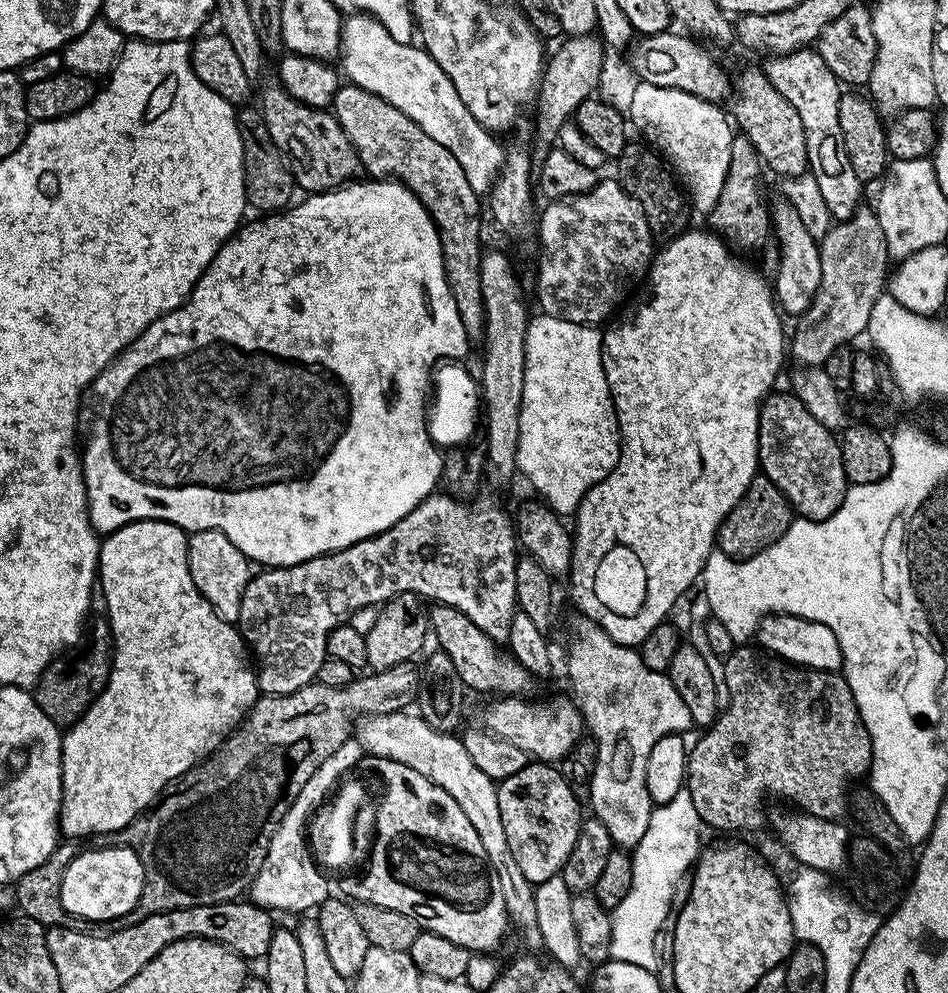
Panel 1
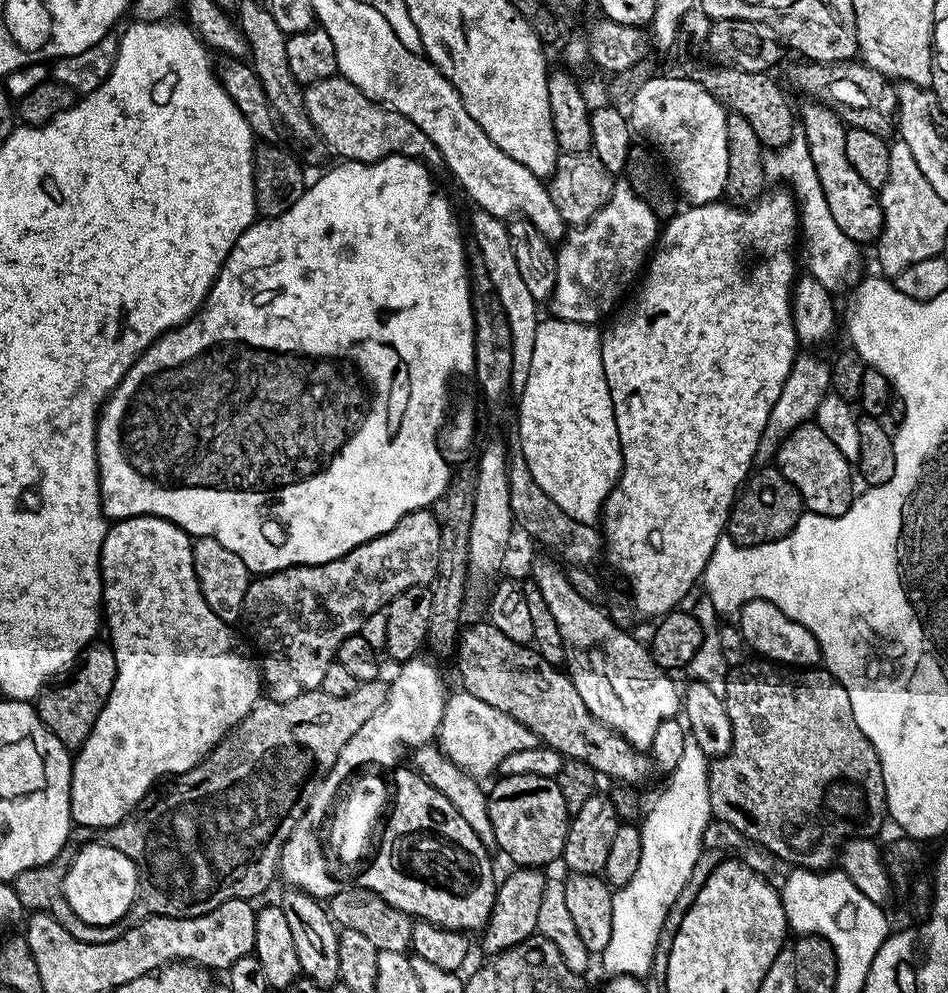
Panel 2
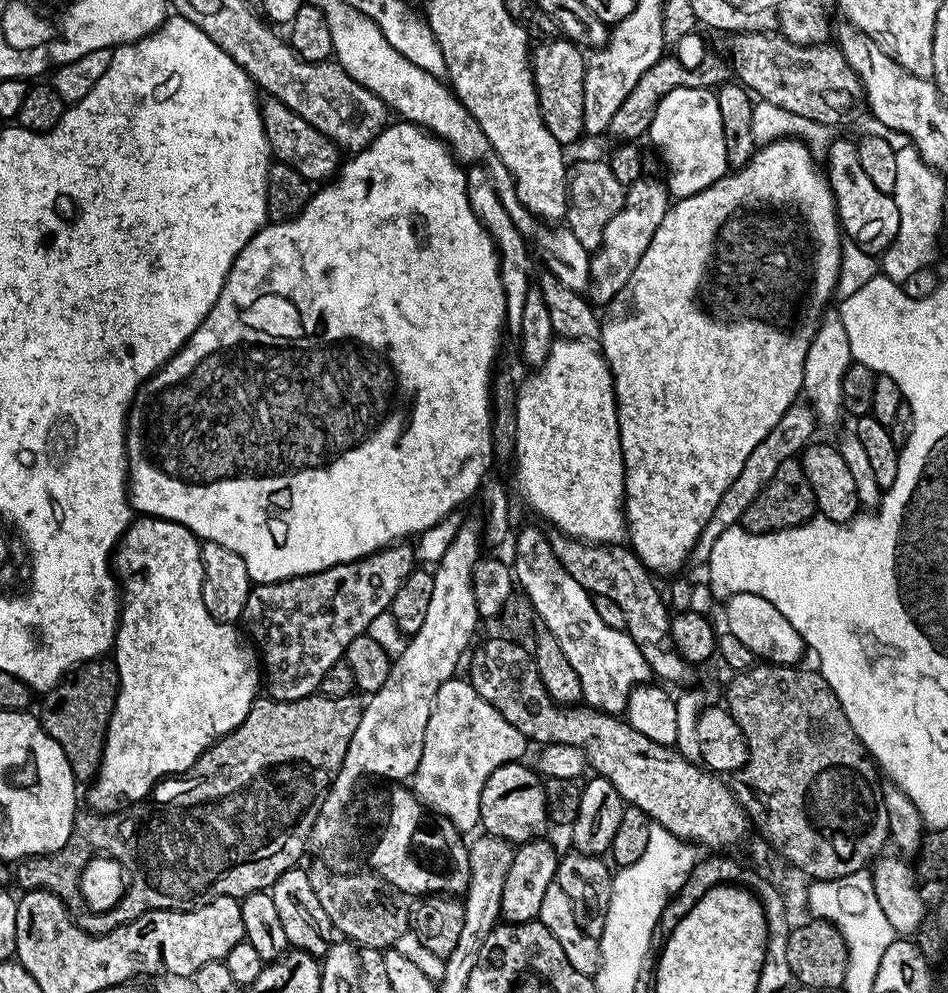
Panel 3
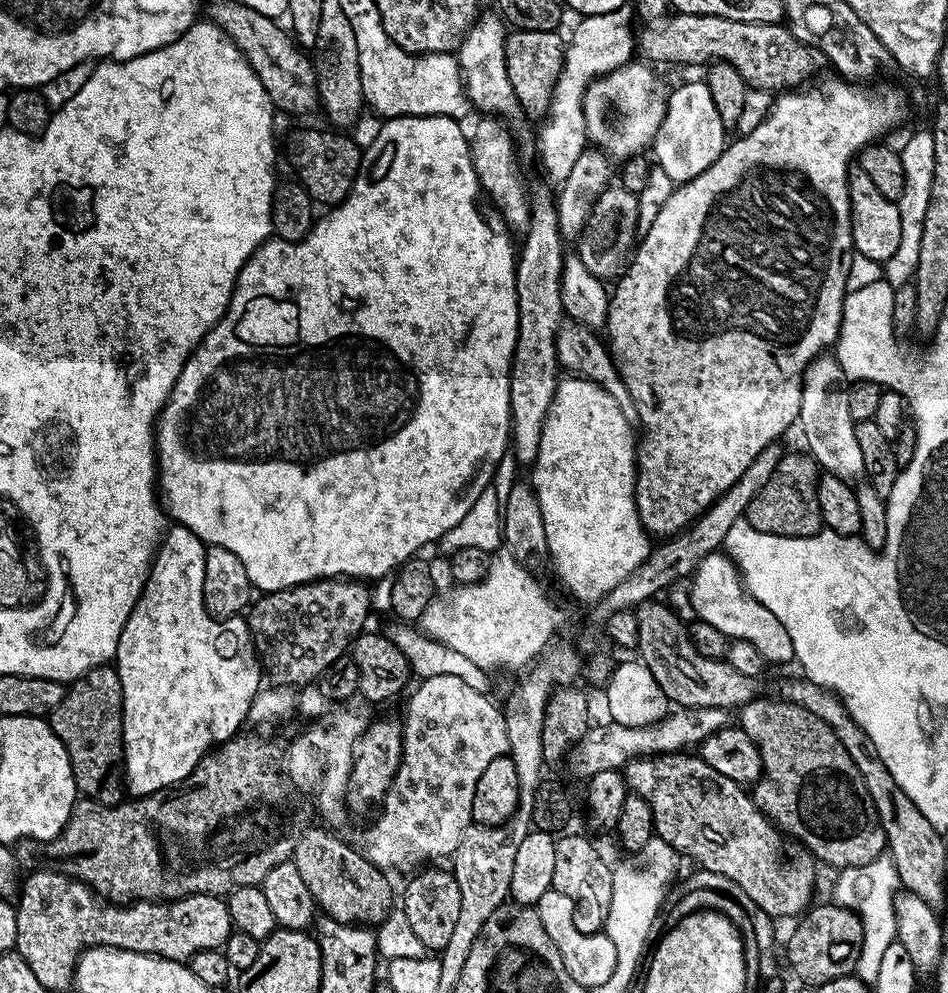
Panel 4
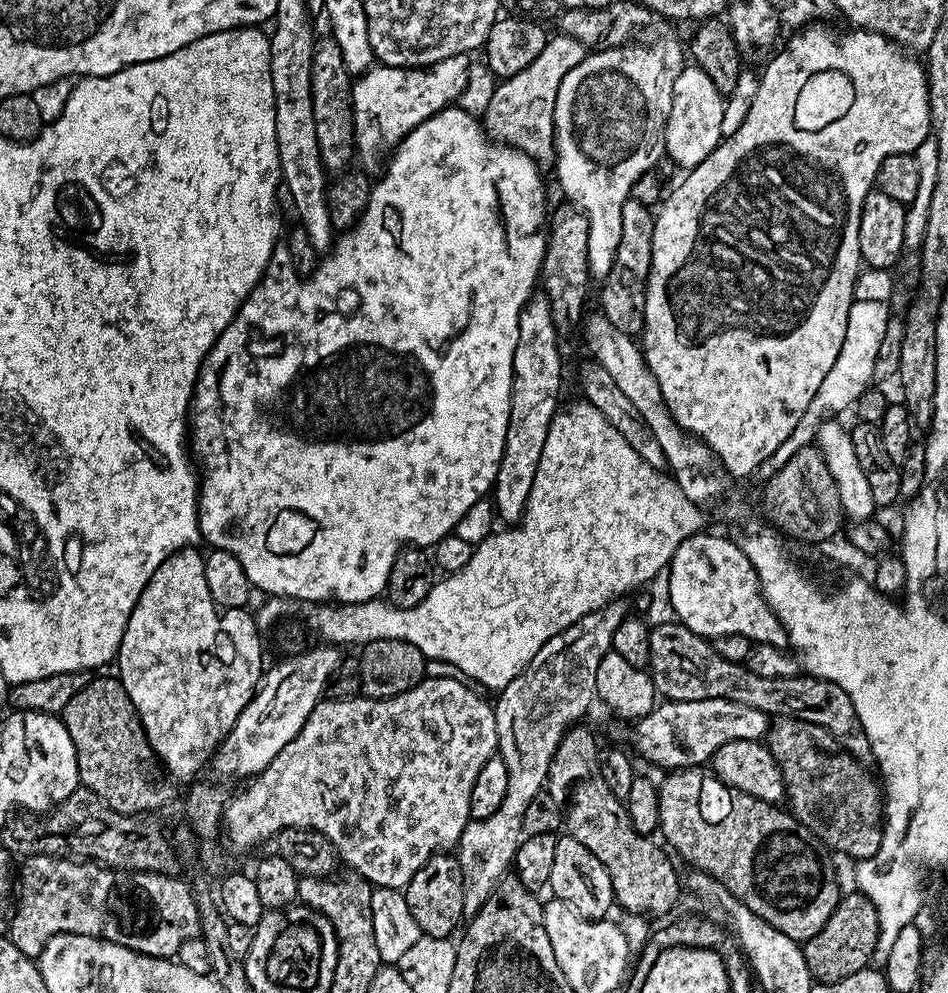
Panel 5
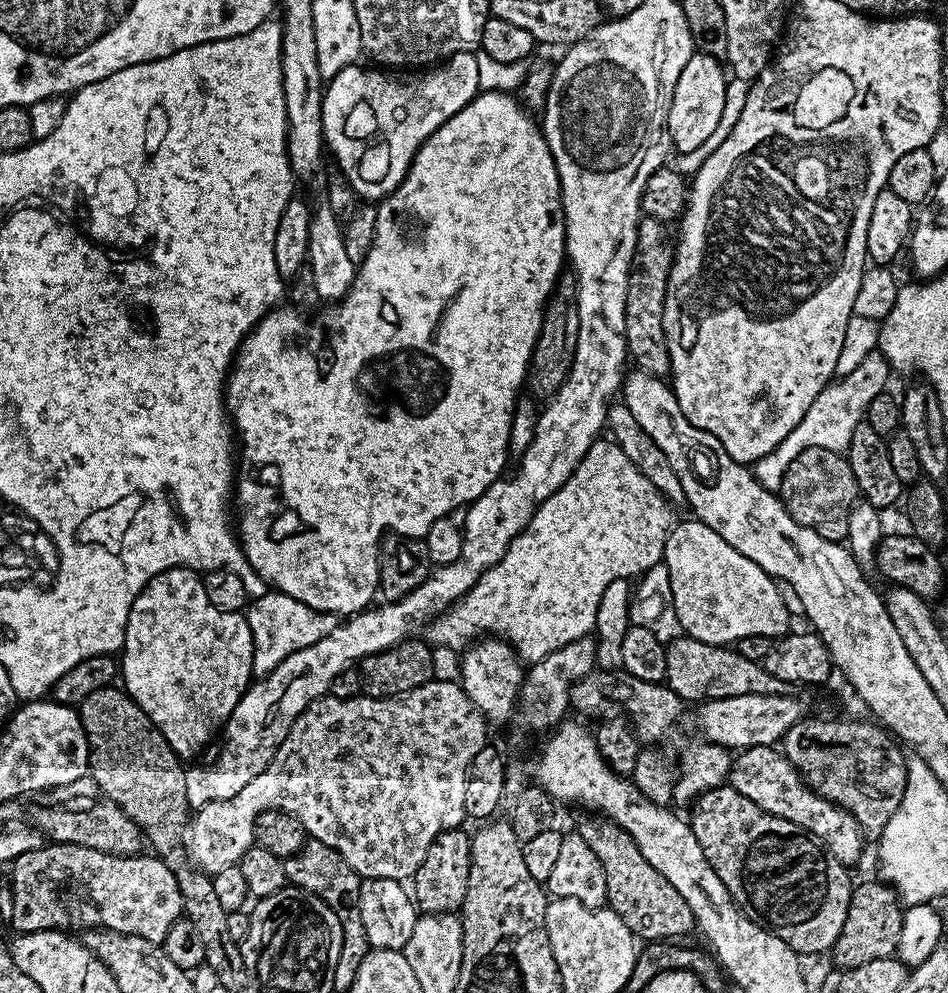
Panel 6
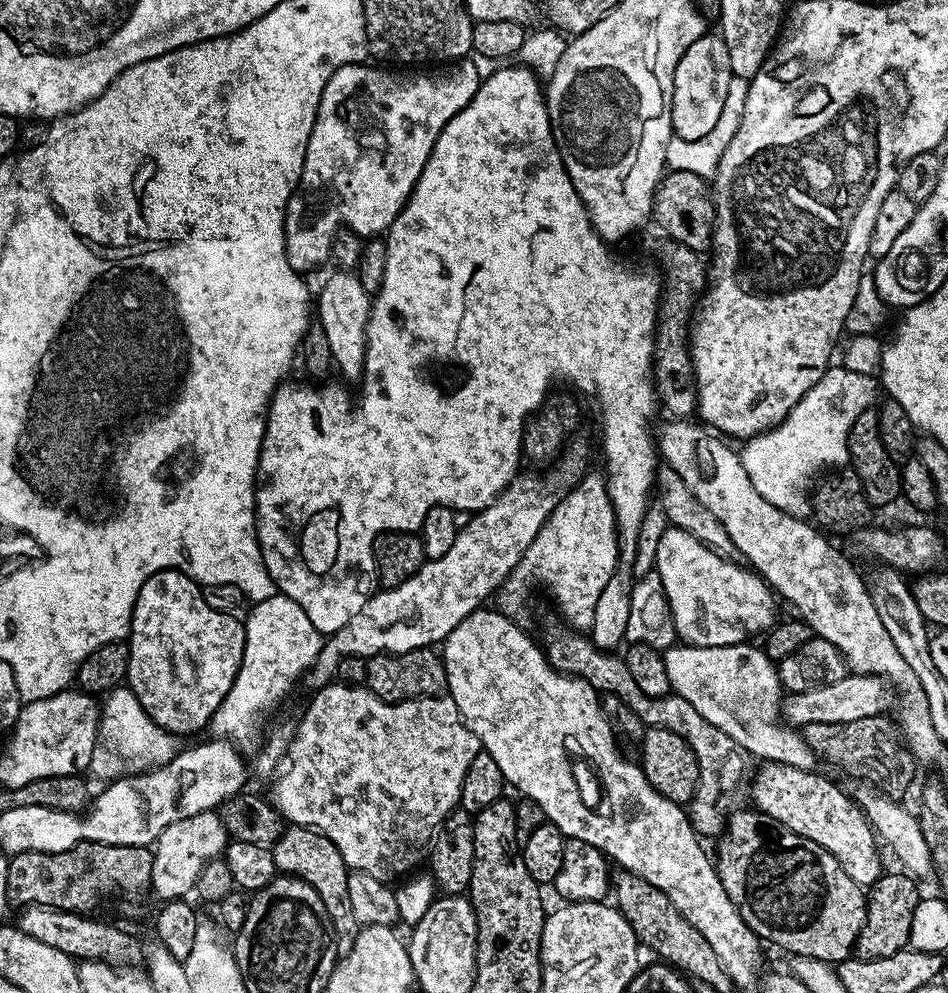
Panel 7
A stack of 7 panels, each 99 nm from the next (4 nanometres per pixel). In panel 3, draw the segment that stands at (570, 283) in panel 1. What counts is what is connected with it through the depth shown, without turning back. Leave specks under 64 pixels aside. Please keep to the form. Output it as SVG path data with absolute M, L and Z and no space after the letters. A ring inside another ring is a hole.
M641 178L629 185L625 191L624 206L607 223L603 230L603 242L593 253L591 260L591 278L589 280L588 298L596 306L606 306L626 286L639 259L646 252L650 241L670 207L670 197L663 183Z

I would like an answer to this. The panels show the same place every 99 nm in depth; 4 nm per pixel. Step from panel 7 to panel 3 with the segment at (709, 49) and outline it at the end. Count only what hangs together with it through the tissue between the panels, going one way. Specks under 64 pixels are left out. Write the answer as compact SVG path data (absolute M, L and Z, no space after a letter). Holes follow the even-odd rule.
M707 88L670 90L670 94L658 102L658 110L654 110L646 136L652 139L653 146L657 148L655 151L663 167L664 164L668 167L667 192L669 197L676 200L685 200L706 190L730 171L715 91Z

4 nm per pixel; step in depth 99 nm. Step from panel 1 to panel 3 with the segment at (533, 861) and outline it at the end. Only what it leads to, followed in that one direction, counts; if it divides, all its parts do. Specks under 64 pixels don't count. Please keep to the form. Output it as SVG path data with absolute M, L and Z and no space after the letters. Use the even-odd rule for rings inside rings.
M524 762L504 764L482 786L480 795L480 824L489 836L509 840L513 846L525 844L545 835L544 827L549 827L545 781L539 771L530 769Z

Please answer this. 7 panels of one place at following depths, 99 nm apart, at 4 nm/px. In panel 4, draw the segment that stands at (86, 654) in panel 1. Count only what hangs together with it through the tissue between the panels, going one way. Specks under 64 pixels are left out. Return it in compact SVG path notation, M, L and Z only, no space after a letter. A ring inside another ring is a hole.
M115 667L92 668L78 679L71 681L67 685L62 702L46 719L70 758L70 770L74 774L77 793L81 797L97 800L99 804L121 803L126 796L126 785L121 768L124 758L124 735L122 734L124 699L122 698L122 682Z

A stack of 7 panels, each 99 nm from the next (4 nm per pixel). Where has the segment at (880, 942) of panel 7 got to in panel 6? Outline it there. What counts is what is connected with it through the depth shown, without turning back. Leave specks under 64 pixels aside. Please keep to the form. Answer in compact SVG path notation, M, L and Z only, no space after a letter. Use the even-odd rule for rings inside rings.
M876 878L864 880L861 884L859 881L852 890L850 910L846 914L846 922L842 922L842 934L838 934L830 949L833 965L836 968L853 968L866 966L866 962L874 962L878 958L895 957L903 921L902 901L891 884Z

